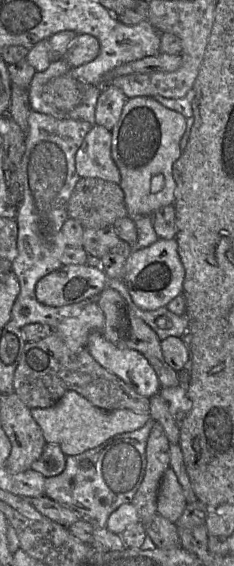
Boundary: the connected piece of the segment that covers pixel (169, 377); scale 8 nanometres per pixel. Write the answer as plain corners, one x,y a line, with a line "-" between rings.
107,287
98,297
98,305
105,317
105,326
102,332
109,342
119,348
133,349
140,352
155,370
162,388
179,385
177,371
167,364
158,335
147,323
135,315
119,292

